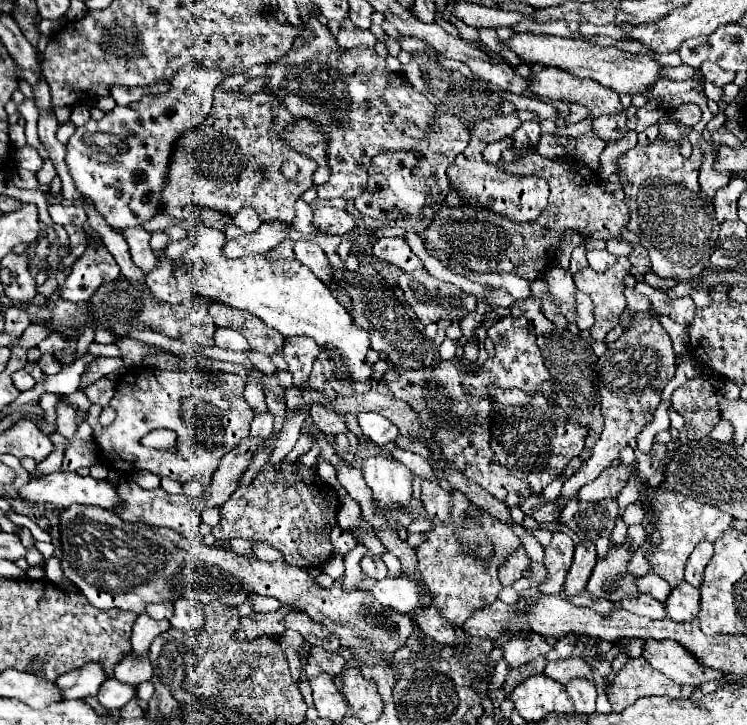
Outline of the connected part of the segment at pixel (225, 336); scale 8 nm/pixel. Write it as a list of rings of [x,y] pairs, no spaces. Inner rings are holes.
[[[218,327],[214,335],[215,346],[235,352],[245,352],[250,348],[246,338],[231,328]]]

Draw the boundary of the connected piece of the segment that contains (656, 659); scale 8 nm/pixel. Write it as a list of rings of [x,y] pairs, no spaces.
[[[646,638],[642,656],[654,670],[662,672],[664,676],[668,676],[678,684],[688,684],[698,688],[704,682],[720,678],[718,670],[708,670],[700,666],[688,650],[684,650],[678,642],[672,640]]]

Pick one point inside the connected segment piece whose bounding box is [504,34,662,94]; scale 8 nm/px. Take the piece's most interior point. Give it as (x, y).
(632, 73)

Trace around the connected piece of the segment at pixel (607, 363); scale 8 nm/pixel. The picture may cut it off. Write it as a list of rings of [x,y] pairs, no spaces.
[[[634,314],[630,326],[622,332],[622,336],[612,346],[608,346],[604,356],[598,358],[598,384],[604,414],[604,430],[600,440],[592,448],[592,456],[580,466],[576,476],[564,482],[560,496],[554,500],[558,510],[562,510],[584,484],[596,480],[604,468],[618,460],[620,450],[628,446],[632,440],[636,440],[642,428],[652,422],[654,412],[660,404],[660,394],[666,382],[674,376],[674,370],[676,358],[672,352],[672,340],[666,334],[666,330],[652,314]]]

